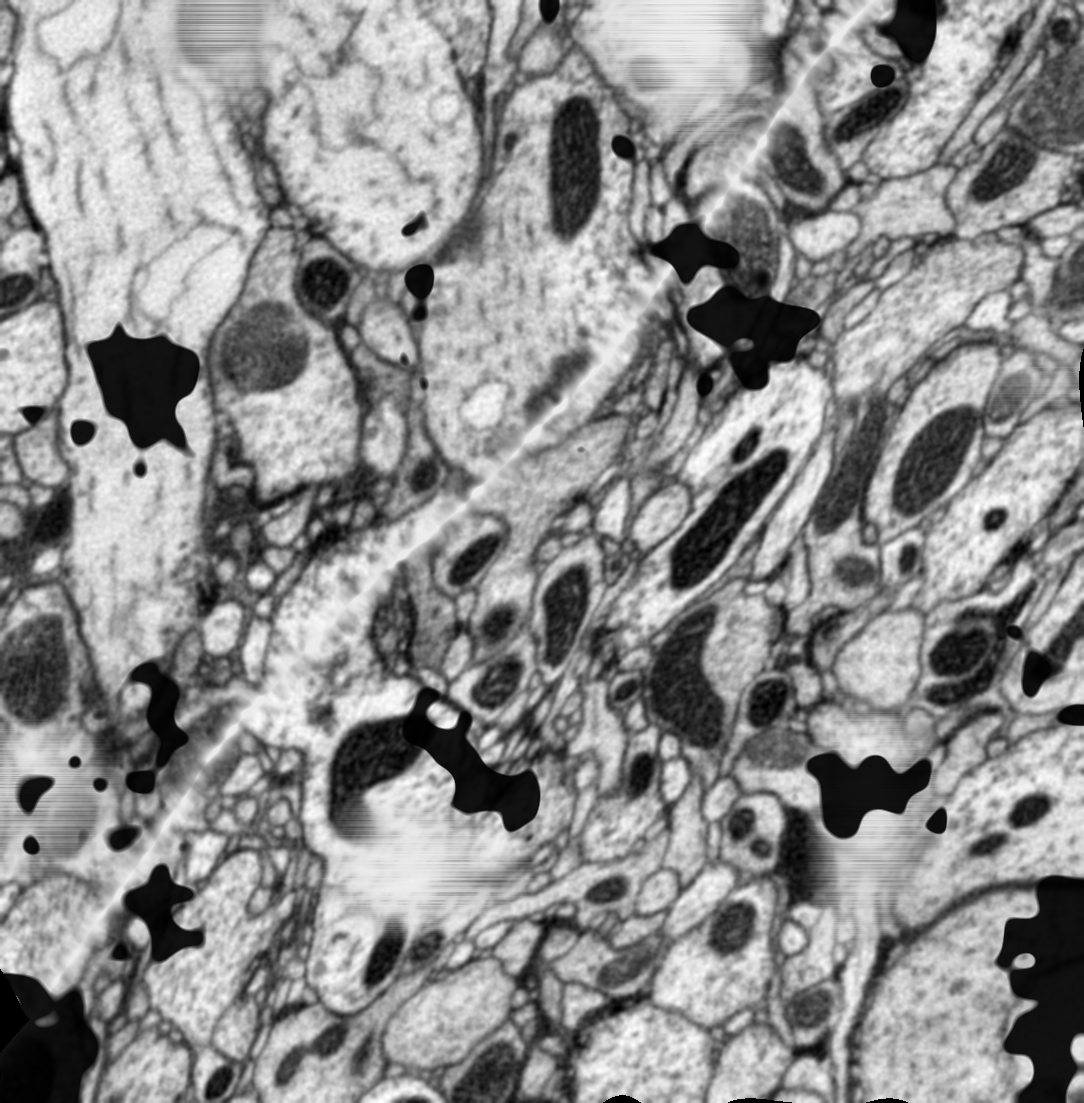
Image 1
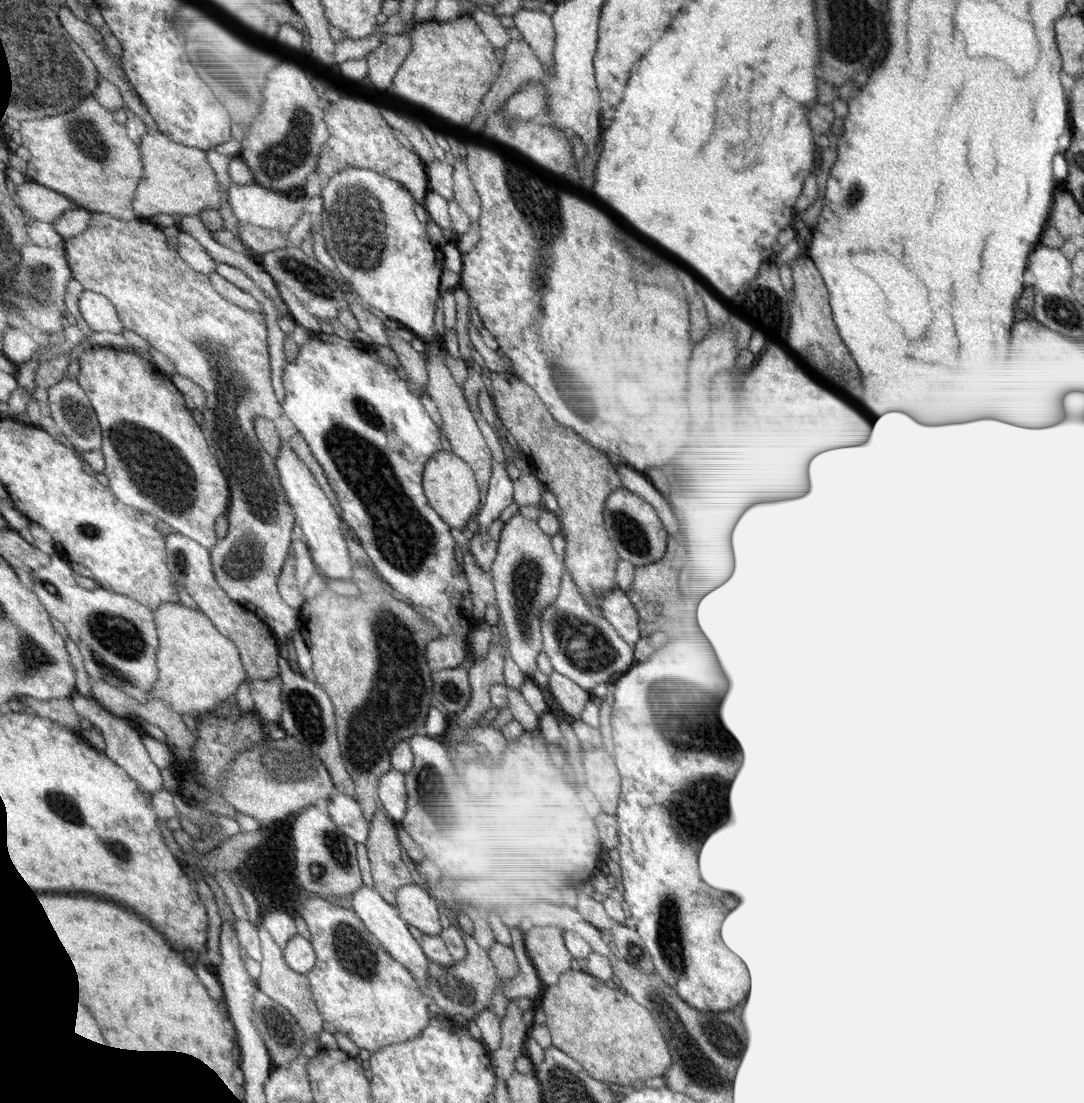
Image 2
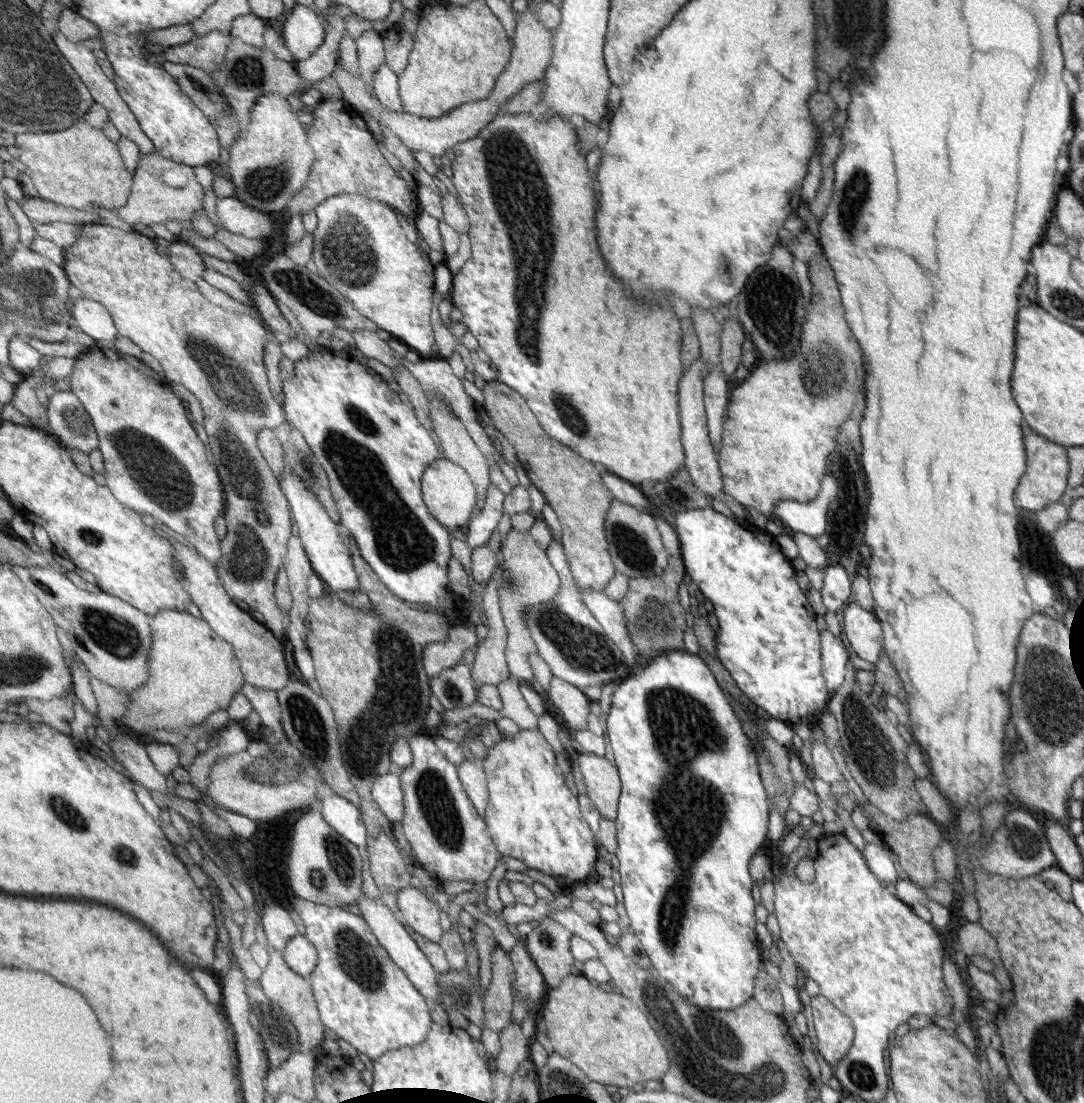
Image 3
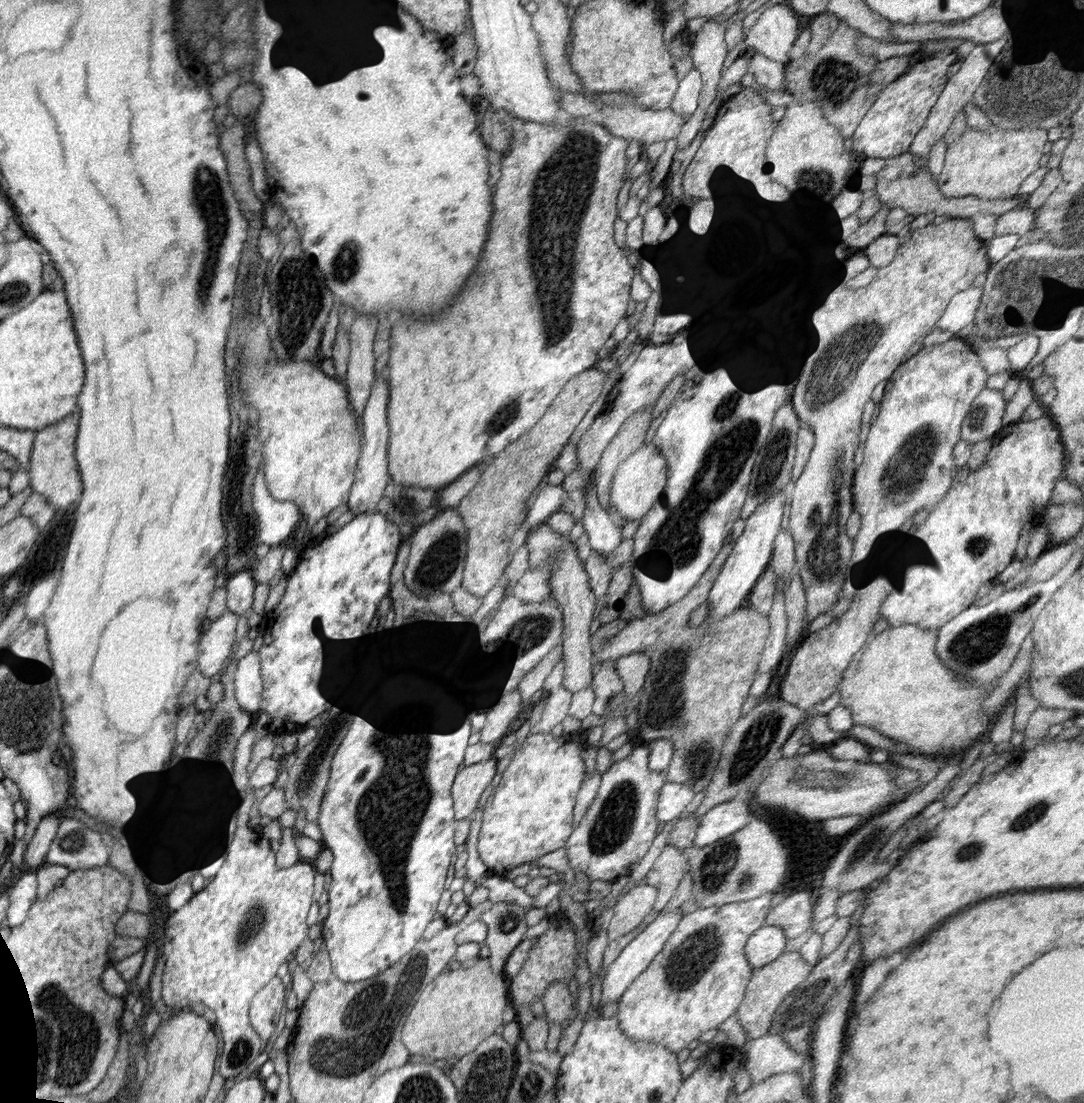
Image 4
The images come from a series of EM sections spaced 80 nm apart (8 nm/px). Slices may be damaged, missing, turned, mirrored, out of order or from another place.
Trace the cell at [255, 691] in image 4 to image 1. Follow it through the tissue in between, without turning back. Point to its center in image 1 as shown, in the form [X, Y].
[254, 644]

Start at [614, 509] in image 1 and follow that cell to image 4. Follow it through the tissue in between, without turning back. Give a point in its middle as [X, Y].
[601, 535]

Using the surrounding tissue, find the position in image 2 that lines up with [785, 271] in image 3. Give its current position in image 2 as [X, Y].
[776, 285]

